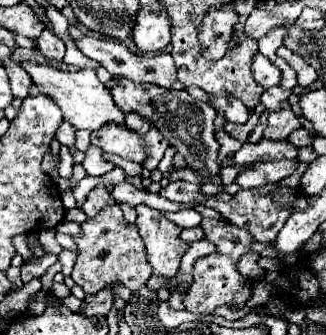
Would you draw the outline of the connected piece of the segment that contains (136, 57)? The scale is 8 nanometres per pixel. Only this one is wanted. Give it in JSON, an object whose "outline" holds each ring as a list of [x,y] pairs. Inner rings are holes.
{"outline":[[[84,36],[80,40],[74,40],[78,50],[82,50],[86,56],[90,56],[92,60],[96,60],[98,64],[102,64],[110,74],[122,74],[134,82],[150,82],[150,84],[160,84],[162,88],[168,90],[180,90],[182,84],[176,80],[176,66],[174,66],[174,58],[170,52],[144,52],[144,54],[134,54],[132,50],[128,50],[128,46],[124,46],[118,40],[112,38],[92,38],[92,36]]]}

